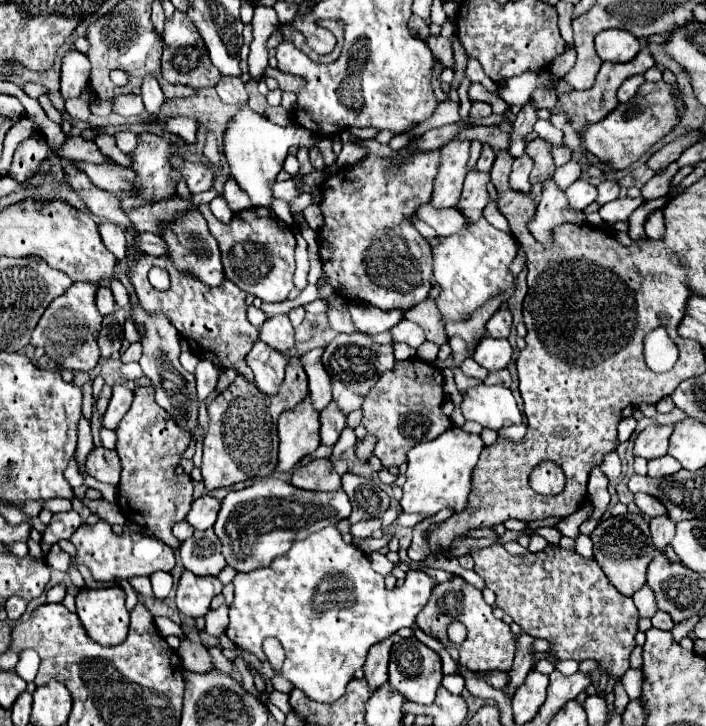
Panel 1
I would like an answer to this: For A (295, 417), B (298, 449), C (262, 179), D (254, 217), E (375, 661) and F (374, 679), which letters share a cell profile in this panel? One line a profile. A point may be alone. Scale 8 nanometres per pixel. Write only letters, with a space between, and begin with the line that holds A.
A B
C
D
E F

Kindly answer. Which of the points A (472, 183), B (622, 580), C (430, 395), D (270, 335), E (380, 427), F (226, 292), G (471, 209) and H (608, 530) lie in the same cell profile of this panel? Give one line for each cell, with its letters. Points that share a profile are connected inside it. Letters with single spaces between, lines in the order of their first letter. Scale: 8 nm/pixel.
A G
B H
C E
D
F

